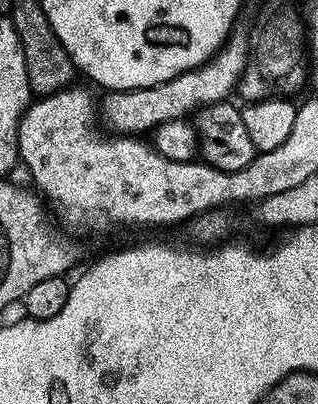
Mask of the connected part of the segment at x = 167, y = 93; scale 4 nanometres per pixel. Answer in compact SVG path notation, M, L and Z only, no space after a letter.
M243 24L234 25L225 43L220 50L205 64L192 70L177 75L167 82L157 84L154 88L132 88L126 92L114 92L112 90L104 93L105 97L99 100L99 116L105 119L105 124L109 128L114 128L117 134L145 134L148 128L164 126L168 120L178 120L190 115L193 111L199 110L208 104L217 104L221 100L228 99L236 89L237 83L241 78L243 70L246 68L247 58L249 57L249 33L248 27Z

